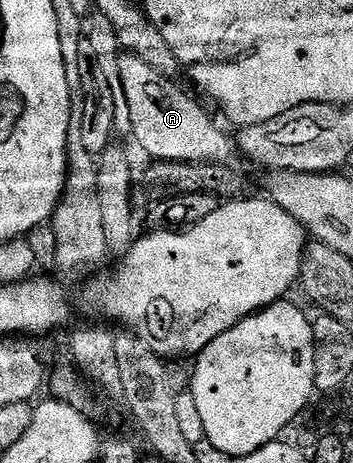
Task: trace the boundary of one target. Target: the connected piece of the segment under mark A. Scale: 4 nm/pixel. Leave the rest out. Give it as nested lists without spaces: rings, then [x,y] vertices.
[[[123,53],[120,57],[120,78],[121,83],[124,84],[124,94],[128,100],[128,112],[132,112],[132,138],[133,141],[138,141],[138,146],[146,154],[151,154],[149,157],[154,160],[161,160],[163,162],[221,162],[223,164],[229,163],[230,157],[235,157],[236,154],[236,142],[233,137],[230,138],[213,122],[212,119],[206,115],[206,110],[197,102],[194,98],[189,98],[180,87],[174,83],[173,77],[156,72],[156,68],[152,68],[152,64],[146,64],[144,60],[140,60],[134,54]]]

